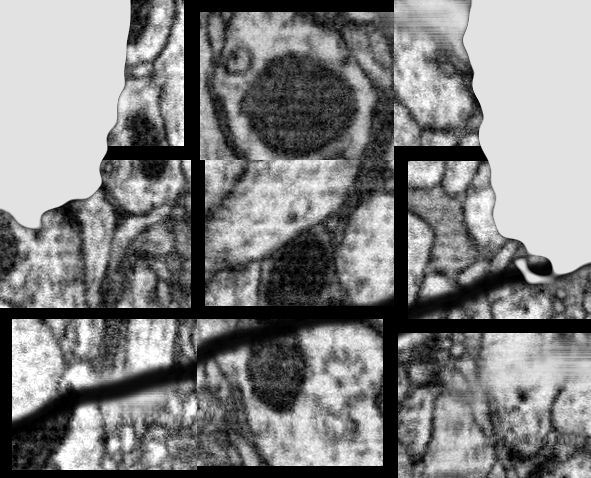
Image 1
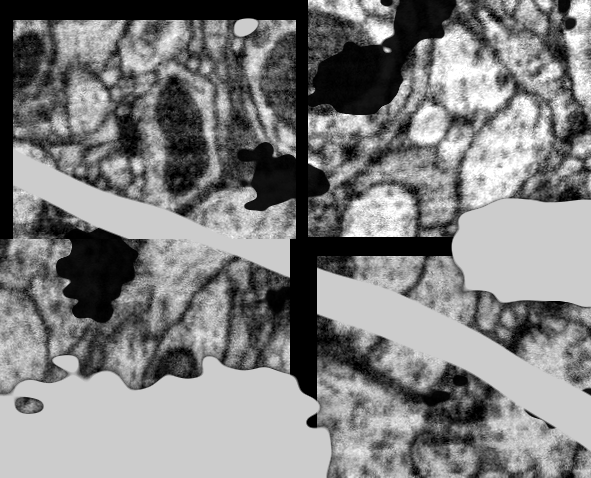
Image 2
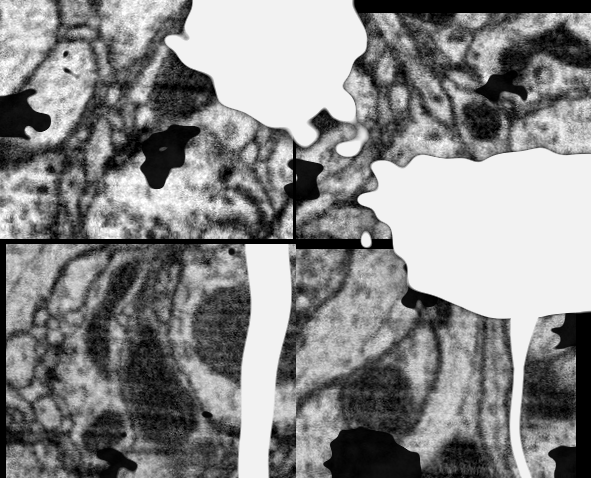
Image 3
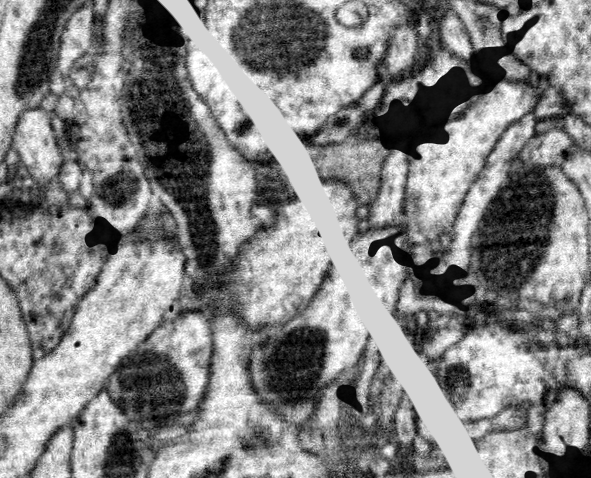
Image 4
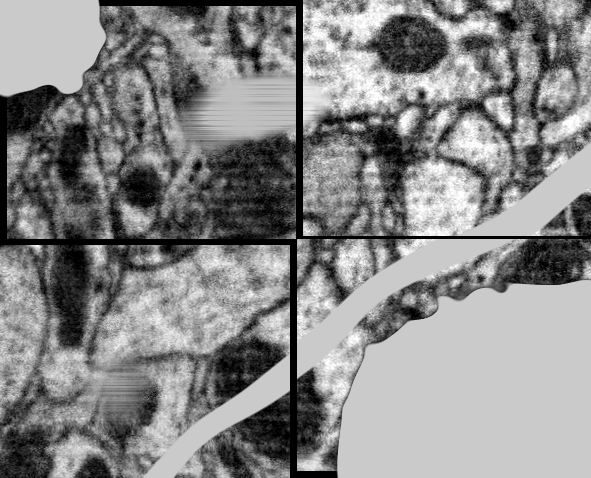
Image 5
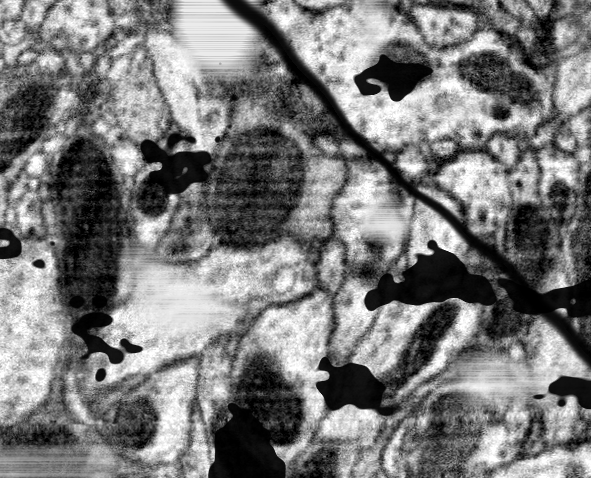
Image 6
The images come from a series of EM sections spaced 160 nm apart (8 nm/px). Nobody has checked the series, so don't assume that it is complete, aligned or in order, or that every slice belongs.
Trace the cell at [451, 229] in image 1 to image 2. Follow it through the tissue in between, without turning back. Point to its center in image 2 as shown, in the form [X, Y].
[414, 168]

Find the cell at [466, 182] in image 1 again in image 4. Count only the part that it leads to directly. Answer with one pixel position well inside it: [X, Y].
[389, 202]

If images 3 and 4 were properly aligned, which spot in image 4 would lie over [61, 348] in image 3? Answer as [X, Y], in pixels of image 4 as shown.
[70, 104]

